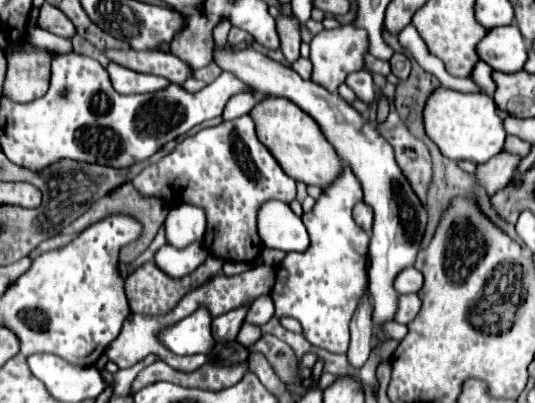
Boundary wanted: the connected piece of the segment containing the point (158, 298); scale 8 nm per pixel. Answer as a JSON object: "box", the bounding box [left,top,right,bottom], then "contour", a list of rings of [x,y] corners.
{"box":[125,256,223,314],"contour":[[[207,256],[207,260],[195,272],[191,272],[191,274],[179,278],[179,280],[161,272],[157,268],[157,264],[153,264],[153,262],[147,262],[147,264],[139,266],[125,280],[125,292],[127,292],[131,312],[137,312],[137,314],[165,314],[165,312],[173,310],[179,298],[183,298],[189,290],[193,290],[193,288],[205,284],[207,280],[211,280],[213,276],[217,276],[221,272],[221,266],[223,266],[223,260],[219,260],[217,256]]]}

